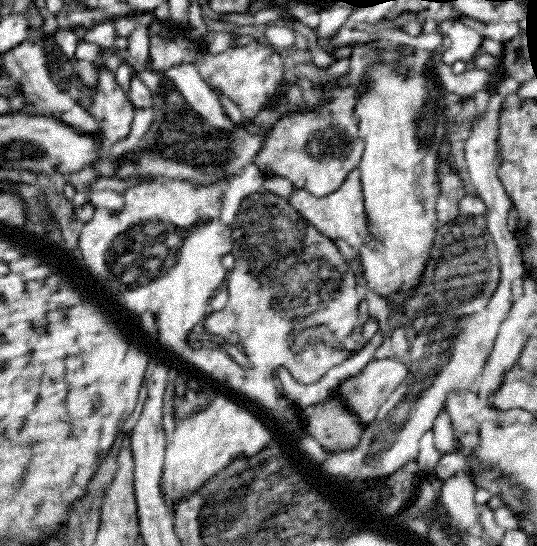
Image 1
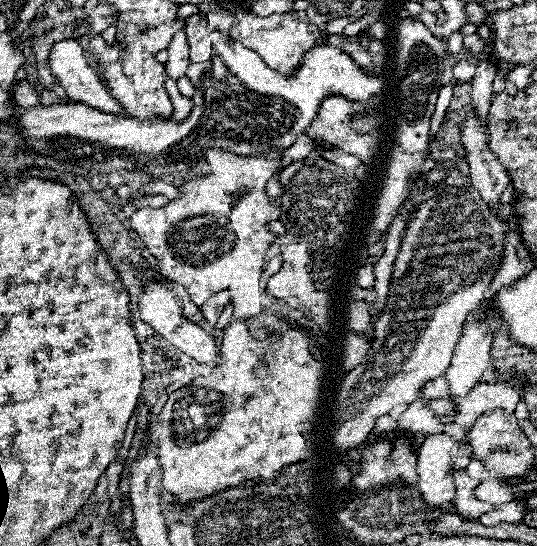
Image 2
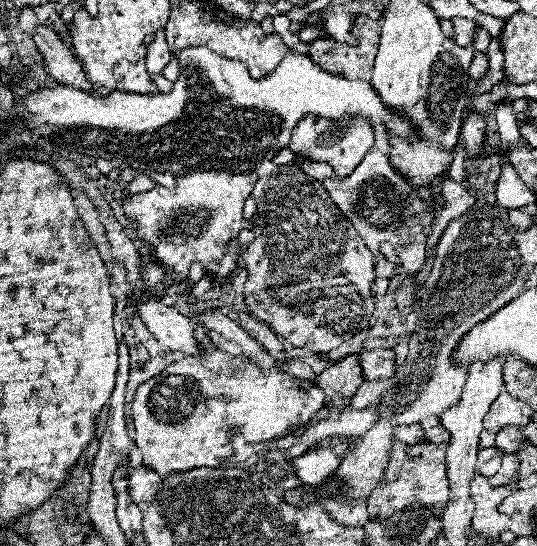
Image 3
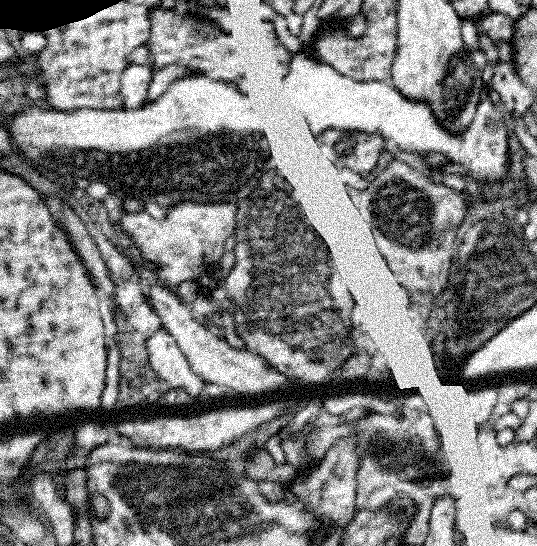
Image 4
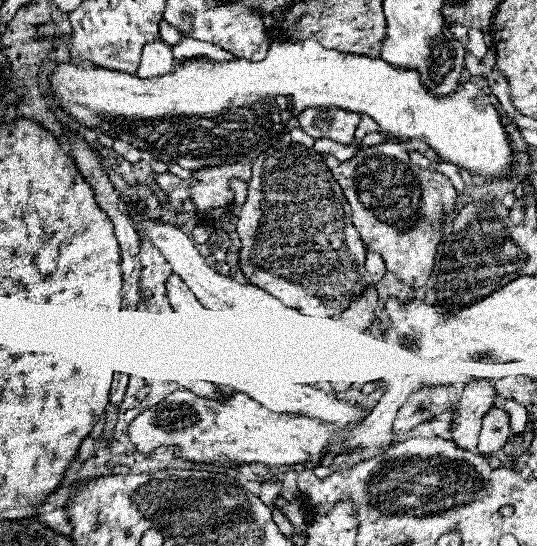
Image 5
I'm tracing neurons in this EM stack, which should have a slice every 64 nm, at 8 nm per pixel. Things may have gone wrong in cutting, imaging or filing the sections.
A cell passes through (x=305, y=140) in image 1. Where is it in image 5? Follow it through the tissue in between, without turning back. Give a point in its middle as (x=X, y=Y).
(x=338, y=125)

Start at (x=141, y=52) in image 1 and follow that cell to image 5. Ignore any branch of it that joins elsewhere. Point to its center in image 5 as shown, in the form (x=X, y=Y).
(x=157, y=58)

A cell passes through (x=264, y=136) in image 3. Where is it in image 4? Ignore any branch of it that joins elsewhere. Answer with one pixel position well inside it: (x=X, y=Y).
(x=202, y=143)

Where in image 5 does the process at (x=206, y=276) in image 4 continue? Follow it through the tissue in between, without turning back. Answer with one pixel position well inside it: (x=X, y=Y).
(x=209, y=189)

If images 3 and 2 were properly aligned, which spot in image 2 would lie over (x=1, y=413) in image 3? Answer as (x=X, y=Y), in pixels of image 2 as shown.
(x=18, y=427)

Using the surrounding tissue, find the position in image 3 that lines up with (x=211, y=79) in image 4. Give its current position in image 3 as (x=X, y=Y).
(x=224, y=61)

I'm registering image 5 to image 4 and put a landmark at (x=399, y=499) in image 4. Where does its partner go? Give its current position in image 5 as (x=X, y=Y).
(x=406, y=531)

